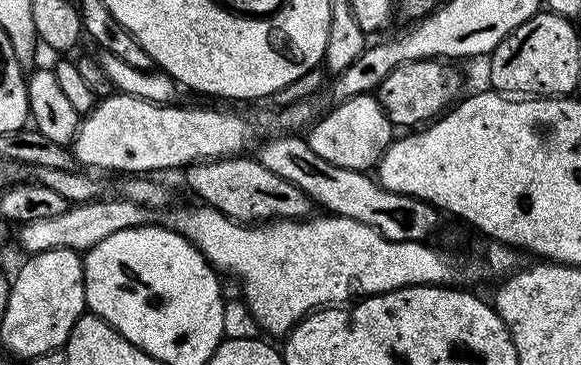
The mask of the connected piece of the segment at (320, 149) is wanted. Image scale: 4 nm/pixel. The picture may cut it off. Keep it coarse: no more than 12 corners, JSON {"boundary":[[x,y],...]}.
{"boundary":[[373,94],[309,128],[312,153],[344,169],[377,168],[396,135]]}

